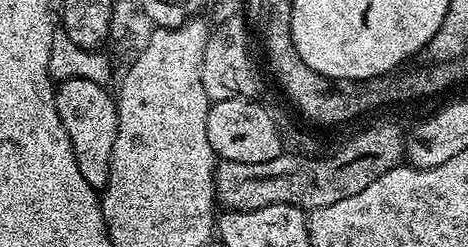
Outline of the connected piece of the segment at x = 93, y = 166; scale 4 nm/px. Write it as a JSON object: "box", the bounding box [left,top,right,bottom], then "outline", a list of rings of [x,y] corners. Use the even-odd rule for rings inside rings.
{"box":[56,78,118,190],"outline":[[[85,78],[63,81],[56,88],[58,118],[62,118],[62,126],[66,126],[66,138],[70,138],[74,150],[74,162],[78,162],[82,178],[97,190],[102,190],[110,178],[110,154],[114,150],[114,138],[118,138],[116,96],[108,92],[107,87]]]}

